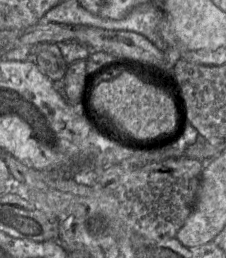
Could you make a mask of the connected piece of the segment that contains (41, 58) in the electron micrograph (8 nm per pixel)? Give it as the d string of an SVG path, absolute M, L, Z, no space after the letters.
M40 43L32 48L30 60L33 60L40 71L53 83L62 83L68 64L65 62L58 44Z

